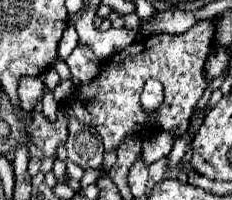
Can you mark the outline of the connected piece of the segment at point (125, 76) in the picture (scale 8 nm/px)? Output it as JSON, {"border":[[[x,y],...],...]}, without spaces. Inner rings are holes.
{"border":[[[200,20],[190,30],[182,32],[182,34],[152,34],[152,36],[136,40],[134,46],[128,46],[128,48],[112,54],[102,64],[100,74],[92,82],[74,88],[72,96],[66,102],[62,102],[62,108],[58,108],[54,122],[48,120],[42,112],[32,112],[30,124],[24,128],[28,144],[34,144],[44,156],[56,158],[58,146],[66,144],[66,140],[68,140],[68,120],[70,118],[76,118],[82,124],[88,124],[88,126],[96,128],[98,134],[102,136],[106,152],[116,150],[120,146],[120,142],[128,136],[150,136],[150,134],[160,134],[160,132],[174,132],[176,140],[182,138],[186,134],[188,126],[190,126],[190,118],[192,118],[192,112],[194,112],[196,104],[200,102],[202,94],[208,88],[208,78],[206,78],[204,64],[206,64],[206,56],[208,56],[212,44],[214,44],[214,24],[210,20]],[[150,78],[156,78],[164,86],[164,100],[162,100],[162,104],[156,112],[146,112],[142,108],[142,102],[140,102],[140,94],[144,90],[144,84]]]}

